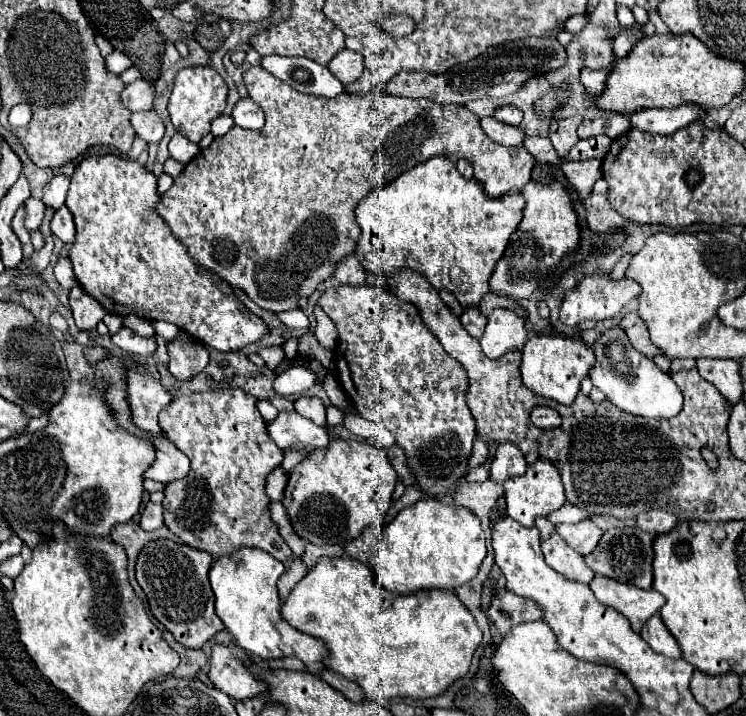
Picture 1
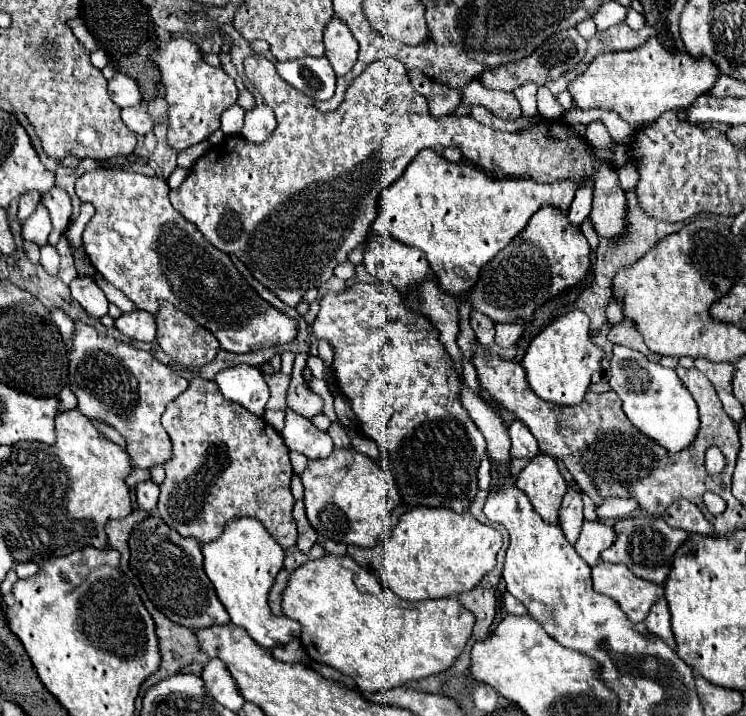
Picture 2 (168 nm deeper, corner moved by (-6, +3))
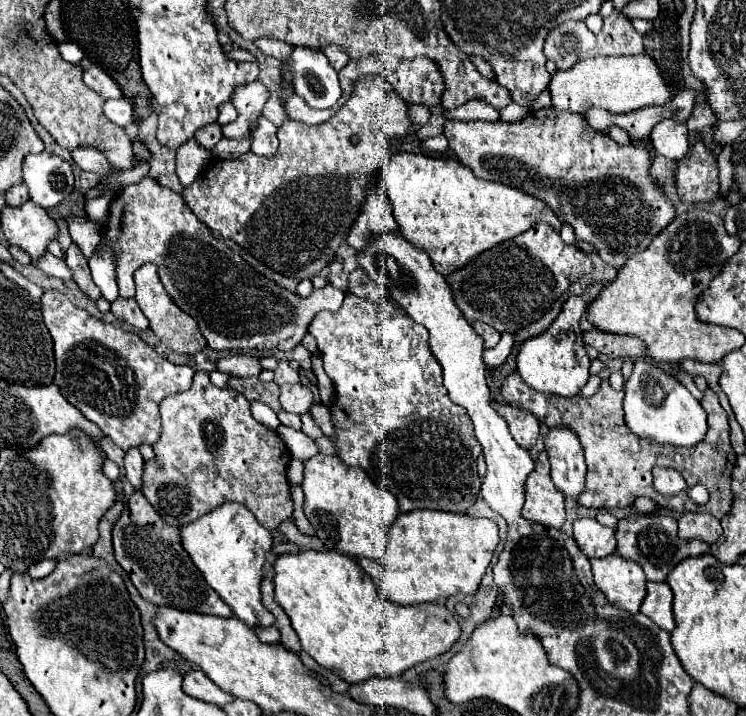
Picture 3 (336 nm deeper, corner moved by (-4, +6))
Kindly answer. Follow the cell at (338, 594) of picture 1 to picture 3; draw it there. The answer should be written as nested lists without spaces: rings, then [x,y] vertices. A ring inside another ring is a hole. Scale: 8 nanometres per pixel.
[[[301,551],[295,555],[279,555],[273,563],[273,569],[275,601],[289,615],[303,651],[309,653],[319,665],[333,669],[349,685],[367,681],[377,675],[399,677],[413,665],[447,653],[461,637],[461,625],[445,605],[395,605],[387,601],[377,593],[373,579],[361,569],[361,565],[347,555],[335,551]]]

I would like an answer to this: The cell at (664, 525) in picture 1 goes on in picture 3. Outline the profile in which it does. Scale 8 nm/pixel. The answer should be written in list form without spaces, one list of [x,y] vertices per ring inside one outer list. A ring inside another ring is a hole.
[[[683,513],[679,517],[681,539],[701,539],[705,543],[715,543],[721,537],[721,523],[709,513]]]

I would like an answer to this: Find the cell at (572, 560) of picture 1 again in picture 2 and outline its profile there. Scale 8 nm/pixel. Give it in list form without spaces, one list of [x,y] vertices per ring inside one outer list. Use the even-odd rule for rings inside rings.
[[[569,486],[569,490],[563,496],[561,510],[559,510],[559,526],[567,536],[567,540],[573,544],[583,526],[583,500],[579,490],[573,486]]]

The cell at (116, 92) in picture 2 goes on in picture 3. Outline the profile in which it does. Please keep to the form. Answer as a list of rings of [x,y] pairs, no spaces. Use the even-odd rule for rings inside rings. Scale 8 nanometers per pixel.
[[[91,65],[85,69],[85,75],[83,75],[85,83],[97,91],[103,99],[121,99],[123,97],[123,91],[119,87],[119,83],[101,67],[101,65]]]

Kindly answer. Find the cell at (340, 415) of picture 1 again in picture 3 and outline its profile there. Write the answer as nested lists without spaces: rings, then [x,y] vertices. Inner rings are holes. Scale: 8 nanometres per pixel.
[[[305,413],[300,416],[302,422],[301,430],[309,435],[312,439],[317,439],[323,435],[321,429],[318,427],[316,422],[313,420],[311,414]]]

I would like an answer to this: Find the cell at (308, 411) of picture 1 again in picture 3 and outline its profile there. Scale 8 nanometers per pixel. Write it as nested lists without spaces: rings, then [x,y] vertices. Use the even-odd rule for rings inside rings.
[[[295,383],[295,385],[281,385],[279,403],[285,411],[303,415],[313,407],[315,401],[311,389],[307,389],[303,383]]]

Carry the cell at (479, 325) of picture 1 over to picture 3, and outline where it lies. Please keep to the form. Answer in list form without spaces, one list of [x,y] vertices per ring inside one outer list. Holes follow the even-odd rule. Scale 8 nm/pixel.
[[[475,321],[475,323],[471,323],[471,327],[475,329],[475,333],[485,341],[485,347],[487,349],[491,349],[491,347],[495,347],[497,343],[499,343],[499,333],[491,327],[491,325],[487,325],[487,323],[481,323],[481,321]]]

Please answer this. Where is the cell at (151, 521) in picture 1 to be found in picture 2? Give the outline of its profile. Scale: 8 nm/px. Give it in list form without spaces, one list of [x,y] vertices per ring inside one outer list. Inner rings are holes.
[[[149,478],[145,482],[139,482],[135,486],[135,492],[137,492],[137,502],[139,502],[139,508],[147,510],[149,514],[155,512],[157,508],[157,498],[159,498],[159,486]]]

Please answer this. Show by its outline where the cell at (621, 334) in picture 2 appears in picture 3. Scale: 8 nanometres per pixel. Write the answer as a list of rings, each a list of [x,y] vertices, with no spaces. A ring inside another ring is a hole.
[[[591,329],[583,335],[583,343],[595,347],[599,353],[605,353],[609,357],[647,357],[647,349],[637,337],[629,335],[617,335],[617,333],[603,333],[599,329]]]

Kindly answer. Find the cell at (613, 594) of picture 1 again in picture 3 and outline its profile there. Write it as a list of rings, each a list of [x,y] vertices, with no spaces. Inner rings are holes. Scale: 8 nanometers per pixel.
[[[613,553],[603,559],[591,559],[591,571],[595,585],[605,593],[611,605],[629,613],[639,613],[647,595],[647,579],[637,563],[629,563]]]

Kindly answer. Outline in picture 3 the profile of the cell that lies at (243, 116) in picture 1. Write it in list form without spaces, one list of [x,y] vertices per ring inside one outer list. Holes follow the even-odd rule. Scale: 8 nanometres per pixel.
[[[261,117],[257,121],[257,127],[253,131],[253,139],[251,139],[251,151],[255,155],[263,155],[263,157],[271,157],[275,155],[277,151],[277,127],[267,119],[267,117]]]

